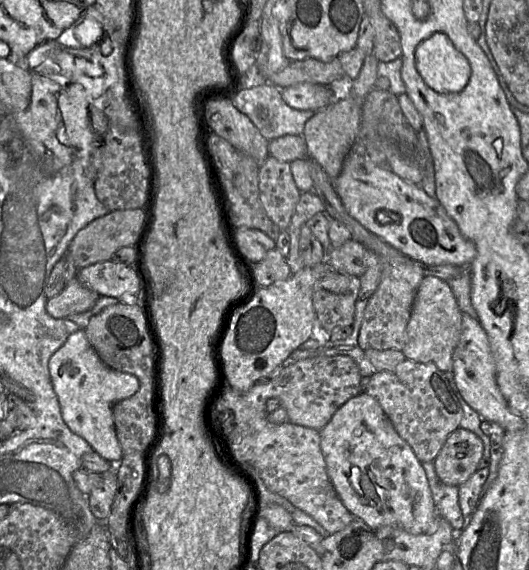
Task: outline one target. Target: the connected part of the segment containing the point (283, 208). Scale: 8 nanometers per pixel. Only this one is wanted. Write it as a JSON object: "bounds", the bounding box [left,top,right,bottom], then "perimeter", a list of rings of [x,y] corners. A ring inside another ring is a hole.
{"bounds":[259,155,301,230],"perimeter":[[[269,155],[259,169],[259,192],[268,217],[281,230],[286,230],[301,196],[290,163]]]}

